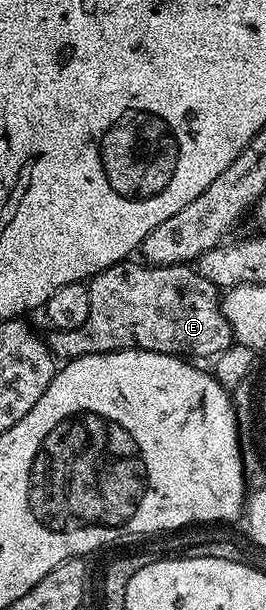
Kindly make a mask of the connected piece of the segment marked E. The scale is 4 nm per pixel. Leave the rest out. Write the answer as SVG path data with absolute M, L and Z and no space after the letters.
M124 262L122 264L114 264L105 270L101 270L96 276L91 277L89 287L89 318L85 318L82 326L77 326L77 330L51 330L46 333L45 339L47 347L51 350L51 355L60 361L66 362L76 360L82 356L89 354L101 354L102 352L124 352L126 348L134 348L140 352L156 352L157 354L169 354L170 356L178 356L180 358L199 358L195 356L208 356L214 358L222 354L225 350L229 350L233 343L231 327L223 313L221 303L221 289L213 282L209 282L209 278L205 278L199 273L198 267L191 264L148 264L146 262L138 262L139 264L131 264L132 262Z

